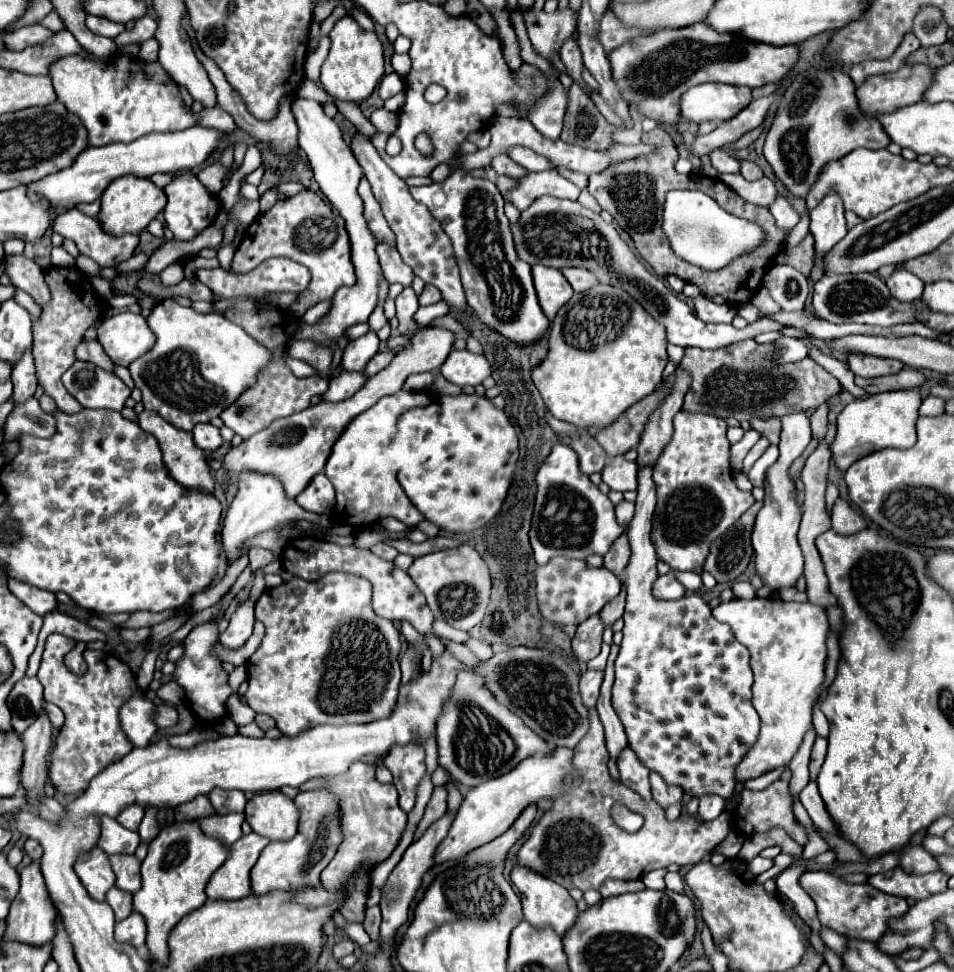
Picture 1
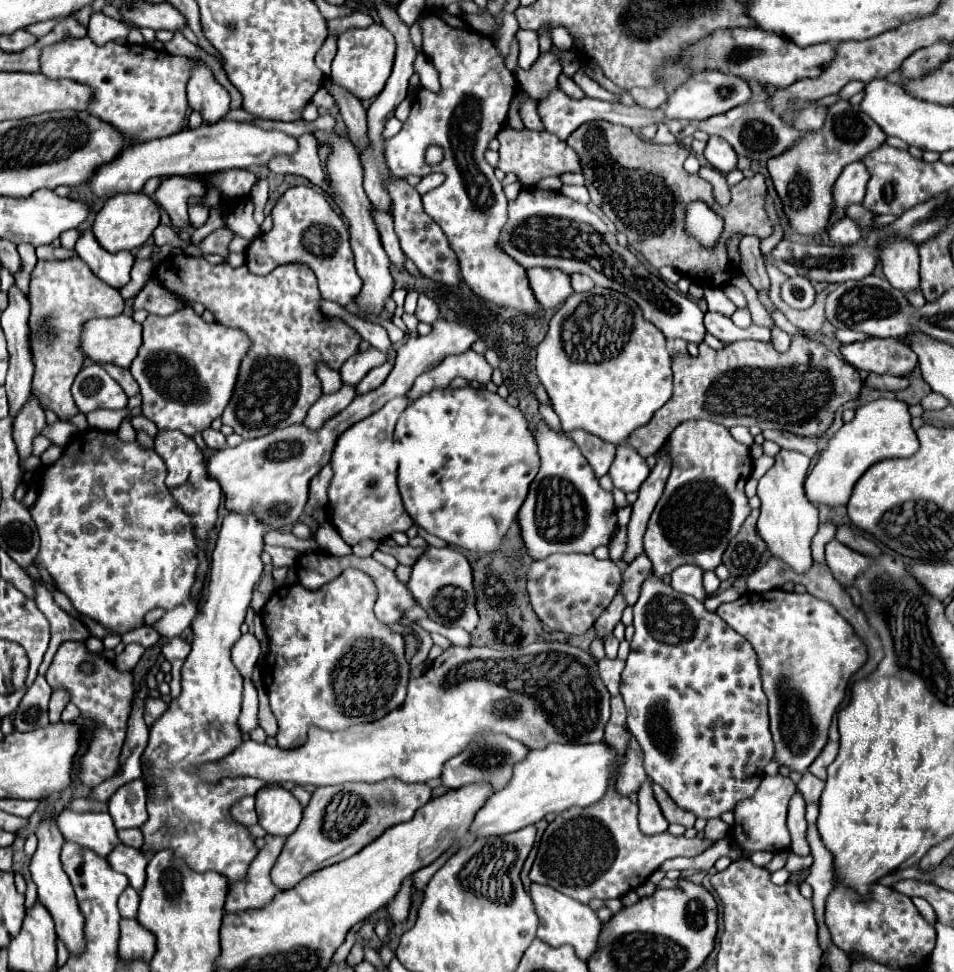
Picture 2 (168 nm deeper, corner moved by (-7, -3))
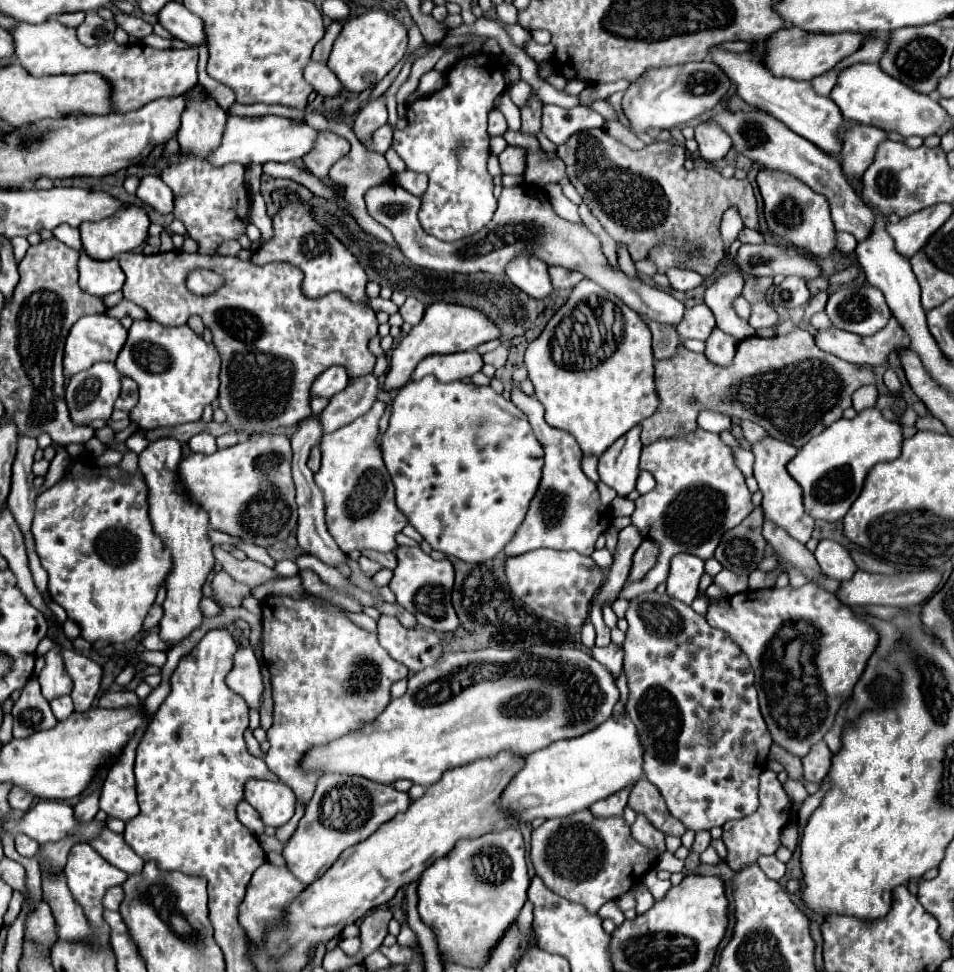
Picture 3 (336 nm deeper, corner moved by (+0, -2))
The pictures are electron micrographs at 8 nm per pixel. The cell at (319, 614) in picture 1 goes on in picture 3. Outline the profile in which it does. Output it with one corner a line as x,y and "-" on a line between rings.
268,597
262,603
262,653
266,667
272,675
274,697
274,723
268,729
270,751
264,755
268,769
286,785
292,787
296,799
306,805
312,795
320,771
306,771
302,767
304,755
316,747
326,745
342,735
350,735
372,723
390,703
390,687
408,675
408,669
394,661
384,647
380,647
376,633
364,631
354,625
340,607
326,603
318,597
292,599
292,597

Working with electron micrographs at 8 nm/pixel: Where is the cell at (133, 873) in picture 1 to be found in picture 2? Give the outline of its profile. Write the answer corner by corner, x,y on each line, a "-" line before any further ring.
119,844
109,856
107,856
109,864
113,866
113,870
125,874
129,878
129,884
139,892
145,886
145,866
147,866
147,858
141,854
141,850
135,850
131,846

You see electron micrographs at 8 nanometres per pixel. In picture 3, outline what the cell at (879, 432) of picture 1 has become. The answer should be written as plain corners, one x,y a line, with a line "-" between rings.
872,407
860,411
854,419
840,419
832,423
810,439
806,447
788,463
788,473
800,485
806,513
818,521
838,521
842,519
852,503
858,499
868,471
882,461
894,461
900,457
902,431
900,425
882,417
882,413

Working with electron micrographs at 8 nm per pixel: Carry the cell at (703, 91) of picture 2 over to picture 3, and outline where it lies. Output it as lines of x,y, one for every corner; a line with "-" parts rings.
696,61
684,63
682,67
660,67
654,71
646,71
642,79
630,83
622,97
624,115
630,121
630,129
640,135
650,129
672,129
684,125
702,113
710,111
716,103
720,103
730,89
730,79
726,73
712,61

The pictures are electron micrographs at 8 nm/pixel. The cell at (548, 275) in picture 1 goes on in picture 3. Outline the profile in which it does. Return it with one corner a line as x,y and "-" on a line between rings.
518,255
506,265
508,279
534,299
550,295
552,283
548,277
548,265
534,255

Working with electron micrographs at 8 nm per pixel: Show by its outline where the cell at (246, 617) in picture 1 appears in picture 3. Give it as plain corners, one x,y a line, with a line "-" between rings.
240,647
236,651
234,667
232,667
226,683
234,693
238,693
248,703
250,709
260,711
264,681
262,681
260,665
250,647

